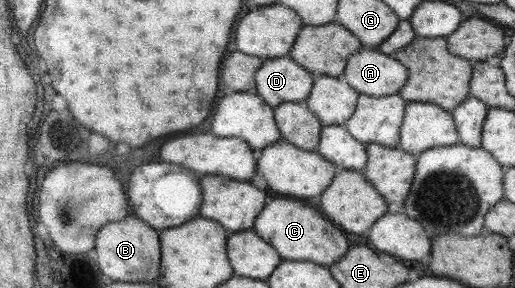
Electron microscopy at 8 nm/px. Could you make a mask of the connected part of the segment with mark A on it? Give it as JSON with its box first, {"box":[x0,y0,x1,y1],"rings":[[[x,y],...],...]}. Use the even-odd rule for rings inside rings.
{"box":[341,48,408,97],"rings":[[[372,48],[348,56],[341,79],[358,94],[379,97],[396,94],[407,76],[408,71],[400,61]]]}

